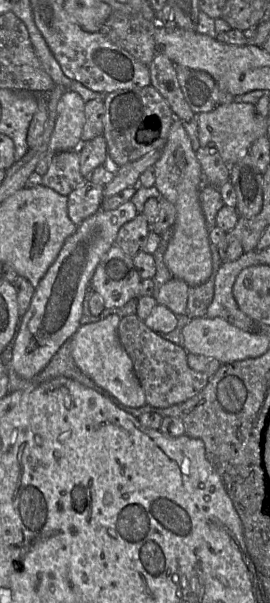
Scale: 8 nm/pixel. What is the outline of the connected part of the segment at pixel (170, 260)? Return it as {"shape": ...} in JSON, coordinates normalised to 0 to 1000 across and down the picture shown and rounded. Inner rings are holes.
{"shape":[[[648,196],[637,204],[570,280],[578,312],[652,345],[641,388],[607,423],[607,434],[641,459],[685,466],[704,476],[744,473],[774,463],[789,444],[774,380],[737,333],[756,290],[670,199]]]}

